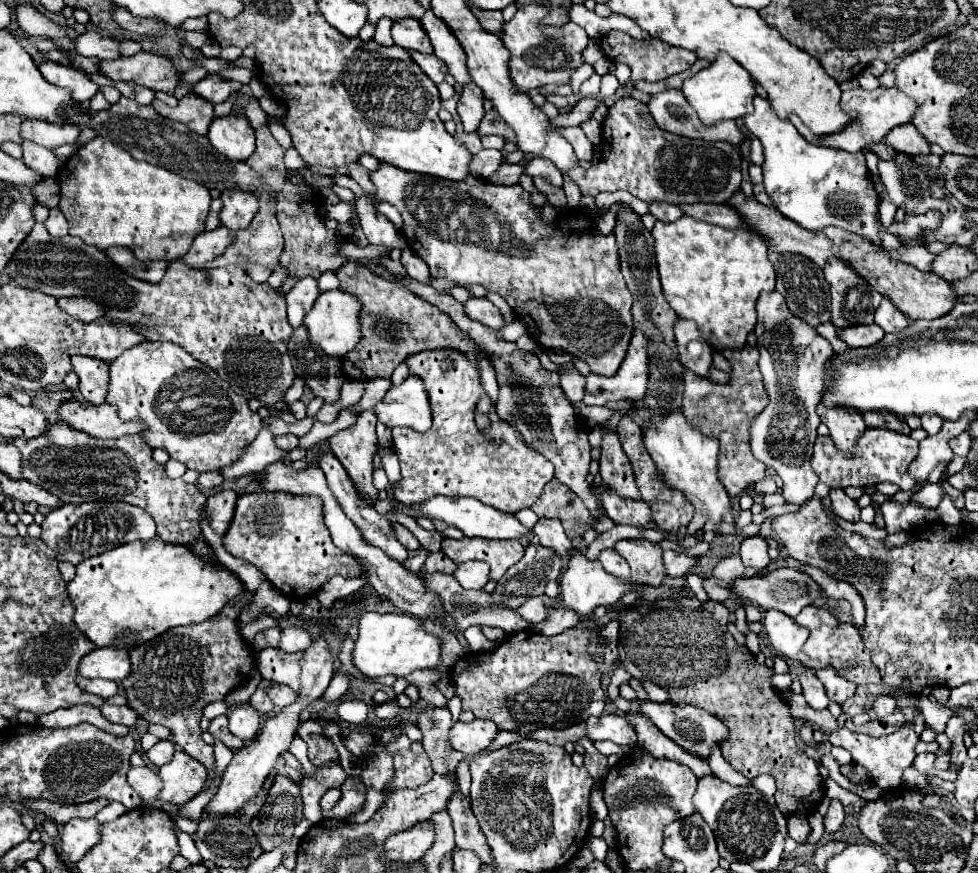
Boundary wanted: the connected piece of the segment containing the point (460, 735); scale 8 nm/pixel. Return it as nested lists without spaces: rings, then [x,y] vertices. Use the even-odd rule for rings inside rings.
[[[472,720],[468,724],[464,722],[456,722],[452,728],[450,728],[450,736],[448,740],[452,742],[452,748],[462,752],[462,754],[478,754],[480,750],[484,750],[492,738],[496,736],[498,728],[494,722],[490,720]]]

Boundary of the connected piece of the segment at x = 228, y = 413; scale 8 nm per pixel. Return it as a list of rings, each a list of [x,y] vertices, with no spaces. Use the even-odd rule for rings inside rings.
[[[142,342],[112,360],[106,402],[118,408],[118,416],[122,420],[144,422],[146,428],[142,436],[150,448],[166,450],[170,458],[196,472],[218,470],[236,462],[242,456],[242,448],[248,446],[248,442],[252,442],[262,428],[262,418],[258,412],[250,410],[244,396],[236,394],[228,382],[216,374],[216,370],[204,366],[174,342]]]

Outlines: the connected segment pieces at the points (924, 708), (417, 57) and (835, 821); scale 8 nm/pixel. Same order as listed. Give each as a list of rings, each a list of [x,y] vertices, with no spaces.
[[[918,696],[916,708],[924,714],[926,724],[932,726],[938,734],[942,732],[942,724],[946,724],[946,720],[954,714],[952,708],[942,708],[938,702],[930,702],[926,696]]]
[[[408,50],[408,54],[412,56],[412,60],[422,68],[422,72],[434,82],[440,84],[446,76],[446,66],[440,58],[436,58],[434,54],[420,54],[418,50]]]
[[[830,802],[830,808],[824,816],[824,834],[834,834],[836,830],[840,830],[844,822],[844,808],[842,808],[842,802]]]

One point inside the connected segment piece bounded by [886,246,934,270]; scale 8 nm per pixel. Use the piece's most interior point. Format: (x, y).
(918, 256)

